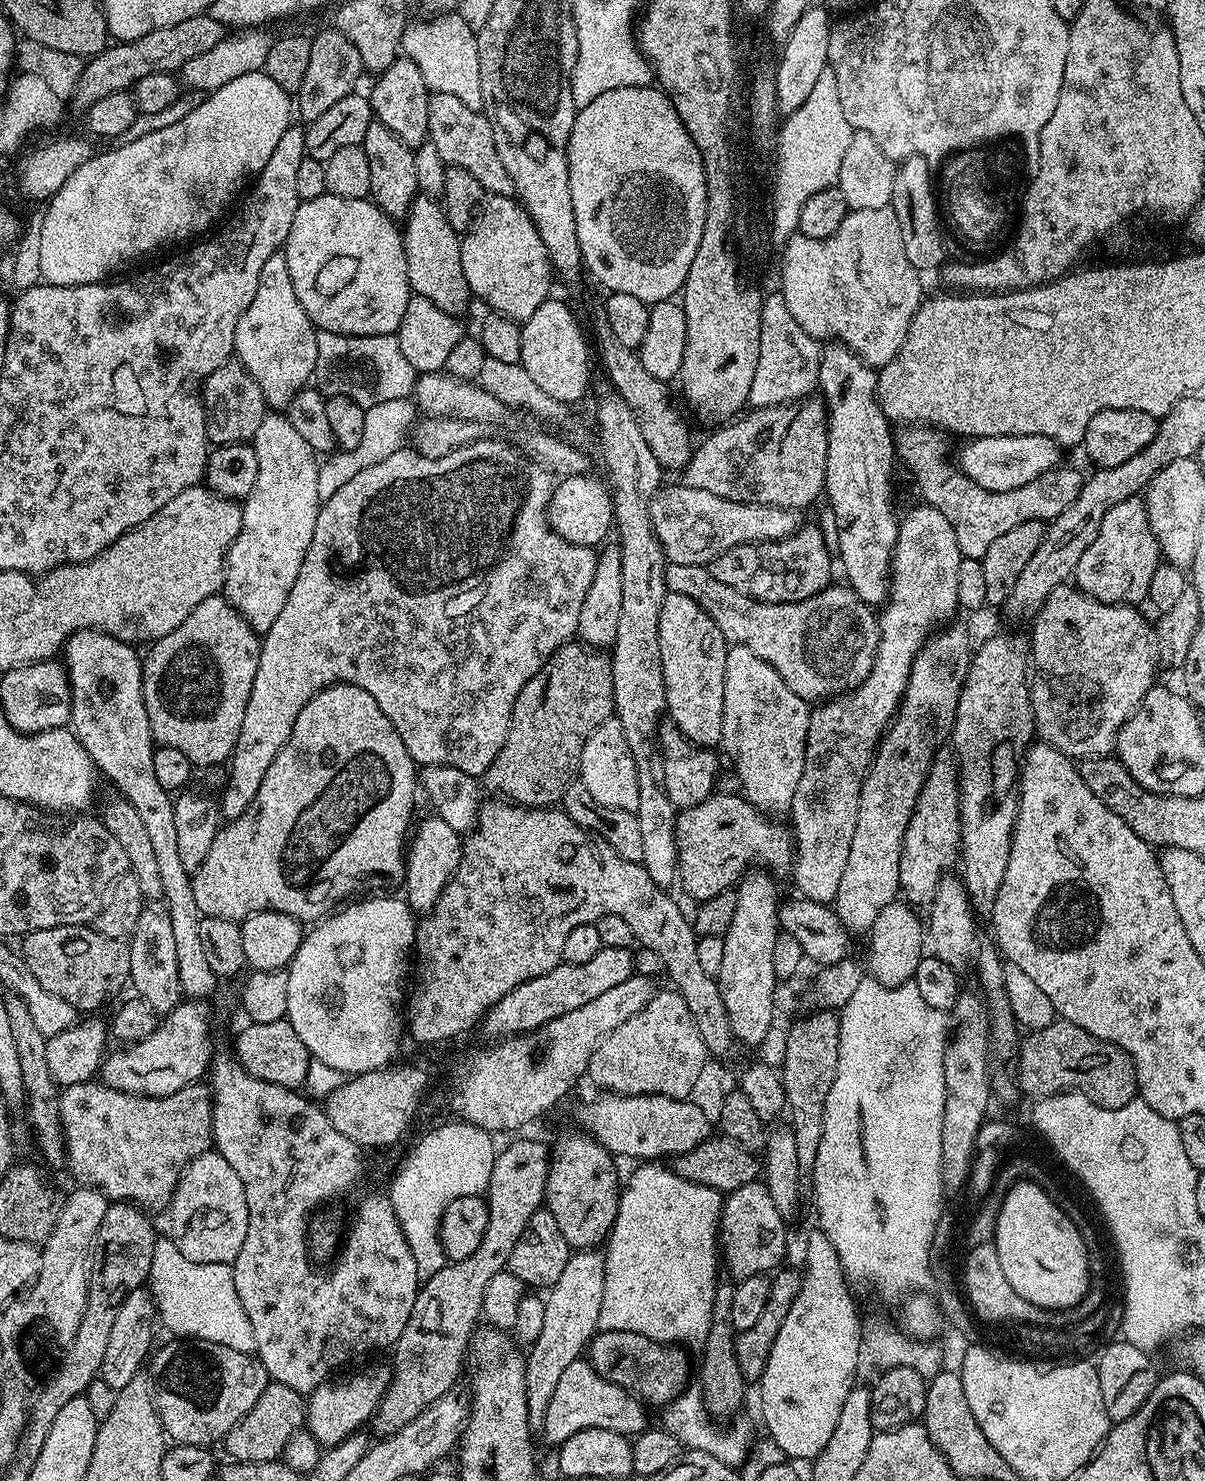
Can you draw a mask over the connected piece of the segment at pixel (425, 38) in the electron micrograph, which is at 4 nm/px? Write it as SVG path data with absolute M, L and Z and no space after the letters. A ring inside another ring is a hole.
M458 12L441 13L420 22L409 23L403 32L401 51L414 61L429 91L452 94L471 109L483 109L481 71L475 29Z

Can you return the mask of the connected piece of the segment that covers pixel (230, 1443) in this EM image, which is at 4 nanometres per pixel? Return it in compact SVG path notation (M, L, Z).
M270 1382L266 1390L262 1390L262 1398L258 1398L254 1407L224 1436L222 1447L232 1455L229 1457L237 1464L280 1460L284 1455L286 1442L290 1442L290 1438L301 1431L305 1424L305 1397L301 1393L290 1390L290 1386Z

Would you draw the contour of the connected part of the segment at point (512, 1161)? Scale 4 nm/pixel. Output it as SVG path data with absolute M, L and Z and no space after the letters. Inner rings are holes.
M516 1140L497 1151L486 1189L486 1234L482 1234L478 1250L474 1250L470 1258L445 1263L438 1274L421 1283L414 1310L410 1310L410 1318L396 1339L390 1359L392 1382L380 1399L374 1417L374 1425L381 1437L392 1436L402 1430L402 1426L410 1426L426 1406L457 1387L460 1366L466 1362L466 1351L474 1334L472 1323L482 1316L486 1282L490 1282L494 1274L507 1269L510 1254L518 1238L522 1238L526 1222L530 1222L538 1209L545 1207L549 1163L549 1145L539 1144L536 1140Z

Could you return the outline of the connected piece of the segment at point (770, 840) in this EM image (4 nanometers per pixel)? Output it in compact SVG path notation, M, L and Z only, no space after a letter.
M717 791L715 794L708 796L702 802L698 802L698 806L690 806L689 808L681 808L676 814L676 829L674 830L674 838L676 839L676 870L678 873L679 887L684 887L684 892L690 899L695 902L703 902L714 898L718 894L729 891L733 886L739 884L741 876L748 871L752 865L759 866L768 872L775 874L777 877L787 877L792 870L792 862L794 859L794 837L792 829L787 823L779 824L781 821L776 818L769 819L763 812L759 812L749 800L744 799L743 795L735 794L731 796L728 792Z

